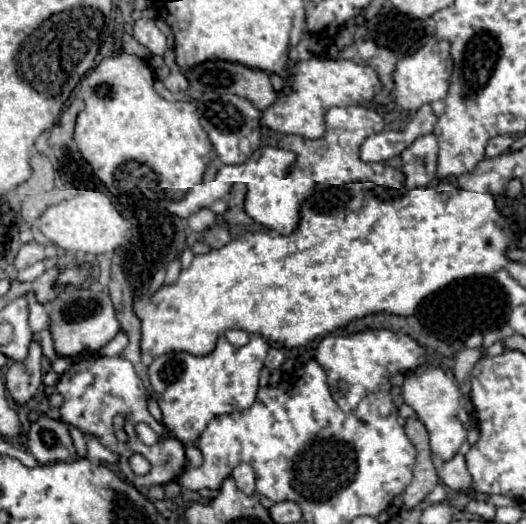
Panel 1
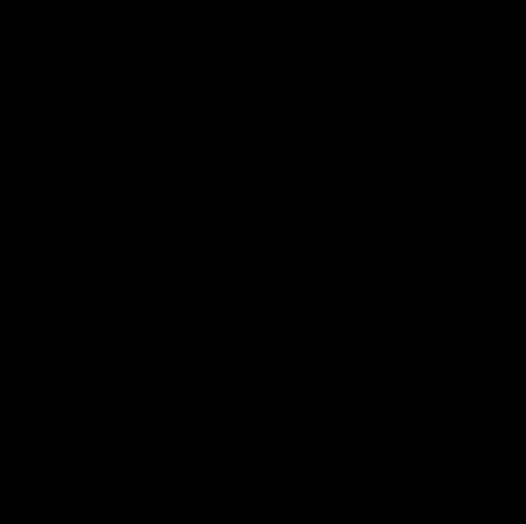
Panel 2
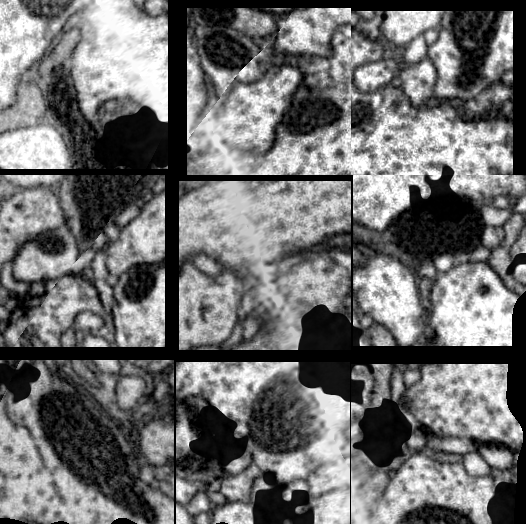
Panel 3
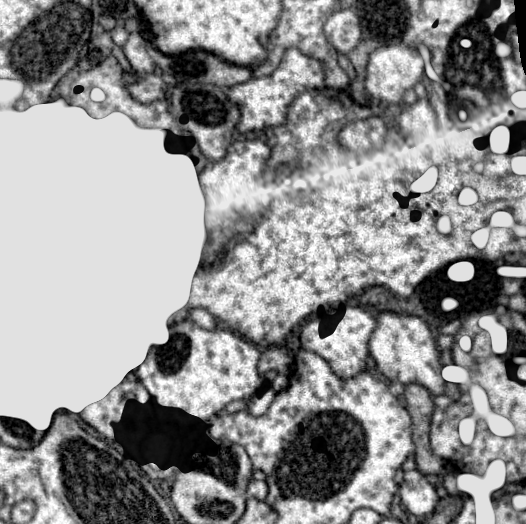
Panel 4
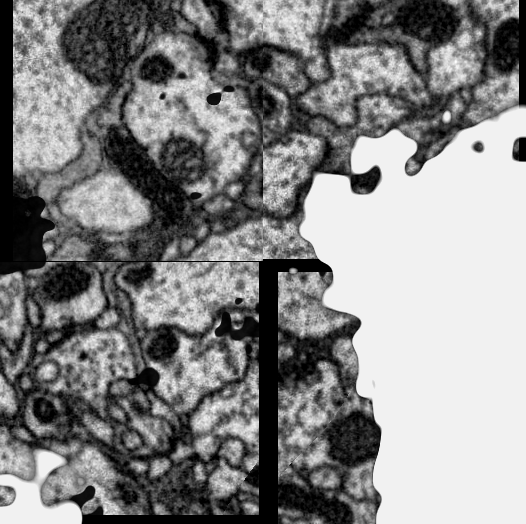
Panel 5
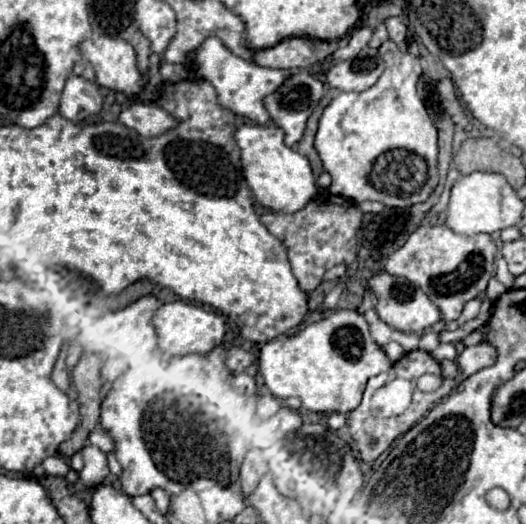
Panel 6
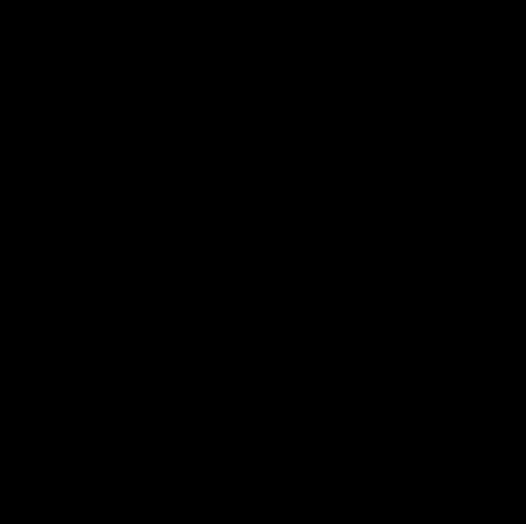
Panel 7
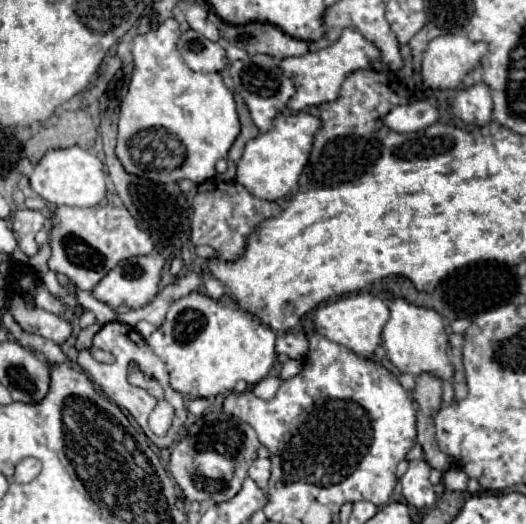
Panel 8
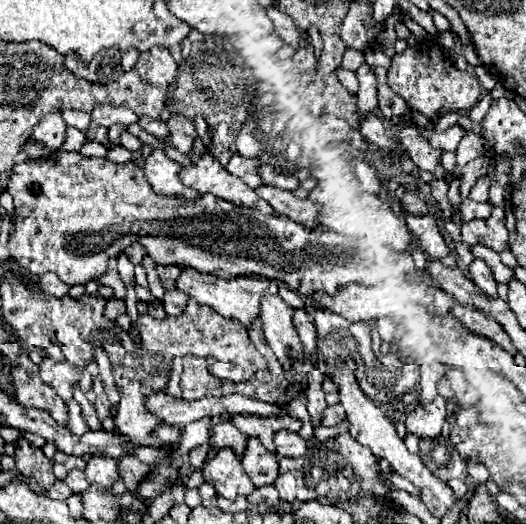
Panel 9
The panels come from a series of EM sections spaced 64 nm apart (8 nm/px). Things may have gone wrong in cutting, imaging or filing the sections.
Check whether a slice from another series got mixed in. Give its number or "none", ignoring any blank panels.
9

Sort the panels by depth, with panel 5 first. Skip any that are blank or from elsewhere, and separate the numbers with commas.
5, 1, 3, 4, 8, 6

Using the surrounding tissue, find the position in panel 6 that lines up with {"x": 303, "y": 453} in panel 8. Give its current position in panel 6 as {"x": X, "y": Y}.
{"x": 209, "y": 449}

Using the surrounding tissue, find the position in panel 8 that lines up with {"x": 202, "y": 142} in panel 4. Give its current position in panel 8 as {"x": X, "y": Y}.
{"x": 257, "y": 114}

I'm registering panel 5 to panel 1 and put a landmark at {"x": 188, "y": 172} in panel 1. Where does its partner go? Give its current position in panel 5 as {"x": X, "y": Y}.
{"x": 234, "y": 154}

